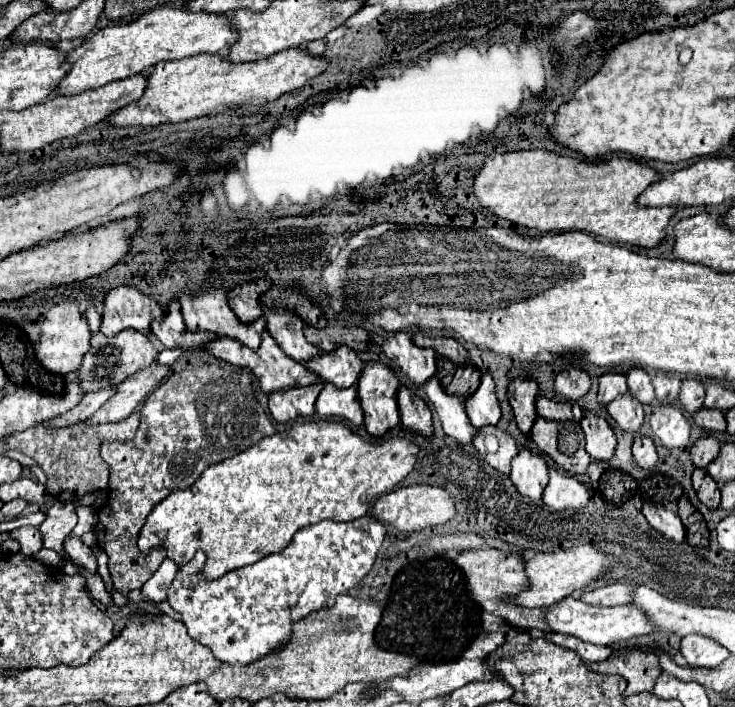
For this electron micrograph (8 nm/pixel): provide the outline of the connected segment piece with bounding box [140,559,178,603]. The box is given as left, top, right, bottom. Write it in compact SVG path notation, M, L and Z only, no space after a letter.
M166 559L154 571L154 575L142 585L142 589L140 589L142 591L142 597L146 597L150 601L156 601L156 603L164 601L166 599L166 593L168 593L168 587L170 587L170 583L172 583L172 579L176 575L176 571L178 571L176 563L170 561L170 559Z

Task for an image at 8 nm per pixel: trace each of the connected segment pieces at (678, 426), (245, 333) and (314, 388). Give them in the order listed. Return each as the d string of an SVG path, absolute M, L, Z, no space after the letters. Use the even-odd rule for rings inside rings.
M658 405L650 417L650 425L664 447L680 449L688 445L690 425L678 407Z
M208 291L206 295L198 295L198 297L190 297L190 295L182 295L180 299L182 305L182 315L184 315L184 323L188 331L208 331L208 333L216 333L222 337L230 337L236 339L238 343L250 347L250 349L258 349L260 347L260 337L262 331L266 329L266 317L258 317L256 321L244 325L234 311L228 307L226 303L226 293L224 291Z
M316 381L314 385L308 387L296 387L292 391L276 391L270 395L268 407L272 417L278 423L286 423L298 417L312 417L316 407L316 397L322 389L322 381Z

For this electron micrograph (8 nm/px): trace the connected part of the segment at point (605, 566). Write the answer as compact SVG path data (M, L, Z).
M578 545L566 551L554 551L554 553L536 553L524 563L524 571L528 577L528 589L520 591L514 597L508 597L506 601L518 603L522 607L550 607L558 603L560 599L572 595L574 591L580 591L590 581L598 579L604 571L608 571L614 565L614 561L600 551L596 551L590 545Z

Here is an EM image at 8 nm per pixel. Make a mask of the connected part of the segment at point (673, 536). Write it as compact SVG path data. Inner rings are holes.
M644 503L642 513L648 519L650 527L656 529L658 533L662 533L664 537L668 537L672 543L682 545L686 541L684 525L682 525L682 521L680 521L680 517L676 513L668 511L662 505L654 505L654 503Z

